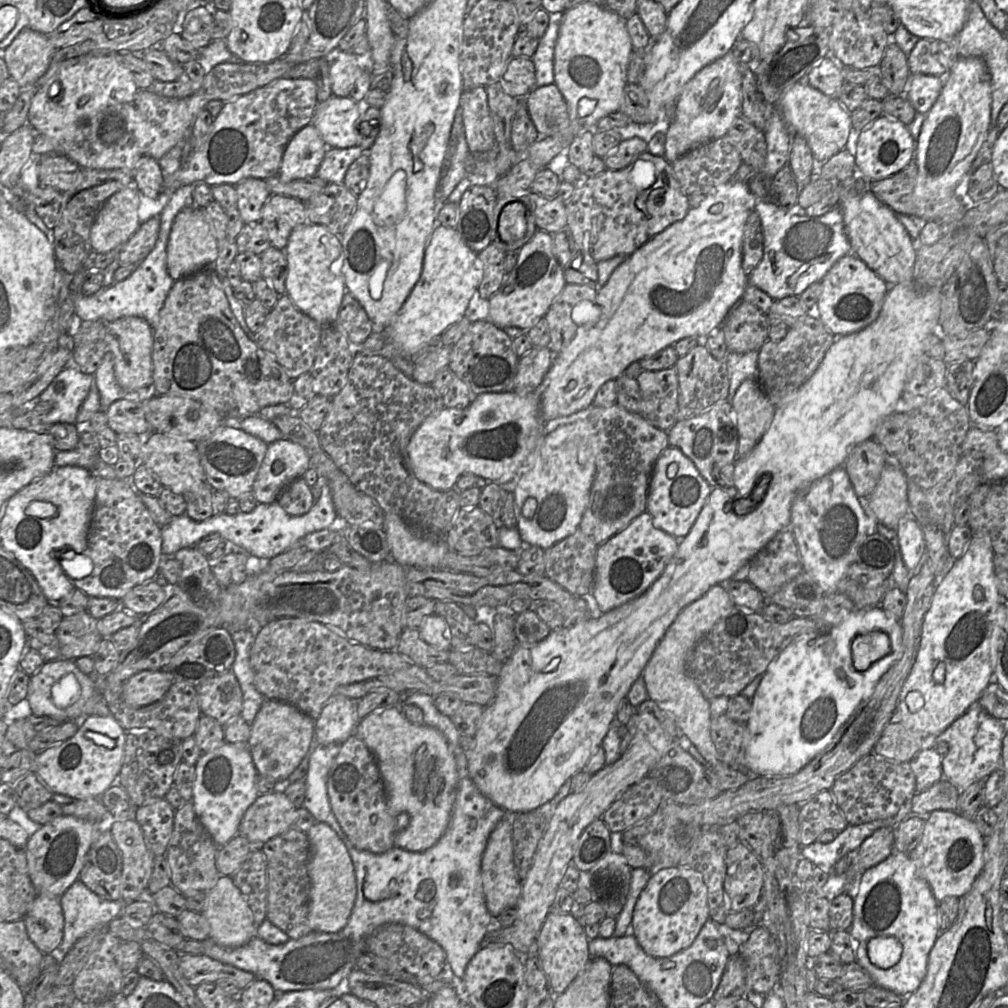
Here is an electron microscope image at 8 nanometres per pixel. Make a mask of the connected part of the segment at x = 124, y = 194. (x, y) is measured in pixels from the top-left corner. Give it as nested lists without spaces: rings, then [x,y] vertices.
[[[134,185],[117,191],[101,206],[90,229],[91,250],[104,253],[121,247],[139,228],[140,193]]]

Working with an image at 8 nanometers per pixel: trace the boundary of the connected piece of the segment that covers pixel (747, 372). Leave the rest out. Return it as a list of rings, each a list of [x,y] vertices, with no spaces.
[[[750,351],[739,354],[729,352],[726,357],[726,364],[730,379],[728,401],[733,401],[737,389],[741,383],[750,378],[757,378],[758,376],[758,356],[759,351]]]

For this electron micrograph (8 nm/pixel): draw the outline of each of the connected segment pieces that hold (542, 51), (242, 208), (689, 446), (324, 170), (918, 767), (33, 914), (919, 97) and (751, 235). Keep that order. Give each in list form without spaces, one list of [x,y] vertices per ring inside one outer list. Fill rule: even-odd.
[[[563,12],[549,13],[550,21],[538,48],[532,56],[536,71],[536,87],[554,83],[554,50]]]
[[[247,178],[235,185],[237,208],[245,224],[260,222],[261,209],[271,195],[268,183],[259,178]]]
[[[727,400],[717,402],[694,417],[676,421],[668,431],[669,445],[679,448],[697,467],[701,476],[713,488],[720,485],[722,470],[735,464],[738,454],[739,434],[735,411]]]
[[[360,146],[327,148],[316,176],[327,183],[342,184],[349,166],[364,153]]]
[[[924,746],[909,762],[915,776],[916,792],[923,792],[943,778],[941,755]]]
[[[37,894],[23,920],[28,937],[43,954],[60,945],[64,916],[59,898]]]
[[[909,74],[905,96],[918,113],[928,113],[941,93],[944,78],[927,74]]]
[[[754,209],[749,213],[743,233],[742,267],[749,278],[763,257],[764,235],[759,214]]]

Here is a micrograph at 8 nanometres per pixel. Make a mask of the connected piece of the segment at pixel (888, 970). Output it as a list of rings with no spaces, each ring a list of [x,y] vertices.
[[[893,852],[862,874],[848,931],[853,940],[855,962],[868,972],[873,985],[893,991],[901,997],[907,997],[918,989],[926,975],[929,953],[940,934],[939,902],[920,876],[910,855]]]

